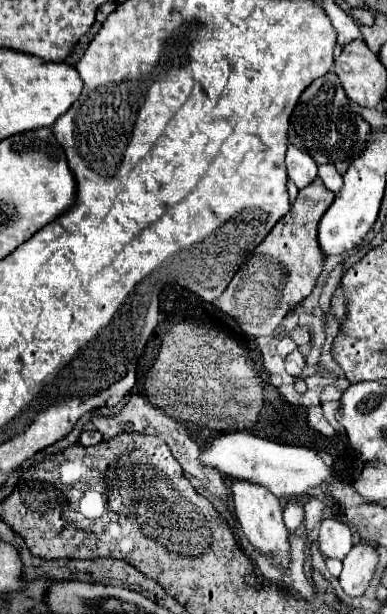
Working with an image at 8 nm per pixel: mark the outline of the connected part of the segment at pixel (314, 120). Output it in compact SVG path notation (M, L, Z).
M327 73L315 79L301 95L289 127L289 143L299 147L301 151L309 153L315 163L329 163L341 175L345 175L347 167L363 153L367 137L371 133L369 123L365 123L359 115L353 115L349 107L349 99L339 83L335 73Z

